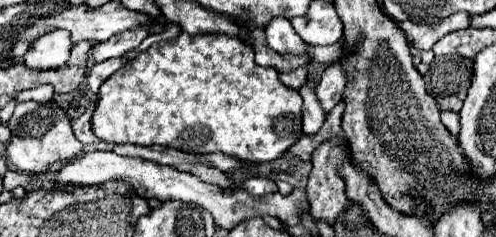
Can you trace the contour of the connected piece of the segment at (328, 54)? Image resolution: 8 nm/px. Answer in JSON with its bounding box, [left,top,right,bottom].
[308,41,342,63]

